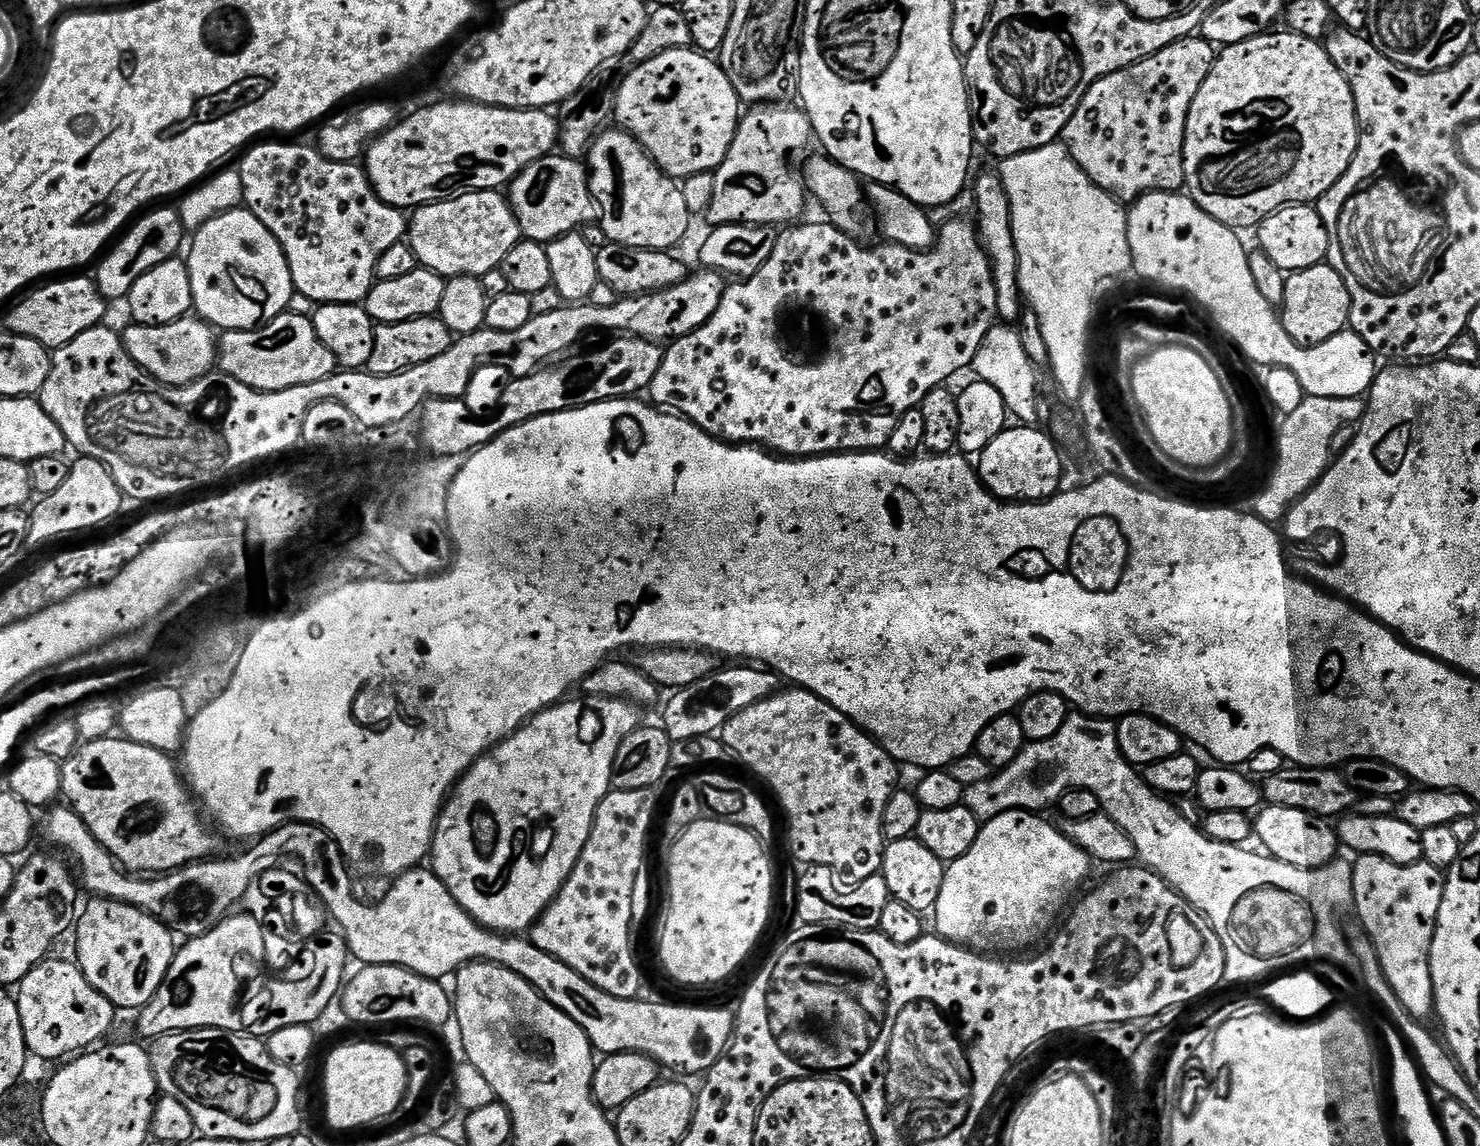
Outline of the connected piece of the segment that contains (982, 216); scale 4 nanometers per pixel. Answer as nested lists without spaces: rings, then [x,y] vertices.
[[[995,171],[992,172],[984,172],[980,177],[975,177],[974,180],[974,188],[976,184],[976,216],[974,215],[974,223],[978,229],[978,235],[980,238],[980,245],[984,248],[984,253],[988,256],[988,261],[990,262],[990,266],[992,267],[992,277],[994,278],[994,290],[996,291],[996,314],[997,317],[1005,325],[1015,325],[1017,321],[1019,321],[1022,313],[1025,311],[1026,304],[1020,295],[1020,279],[1018,278],[1018,250],[1016,249],[1016,243],[1014,242],[1014,234],[1012,233],[1012,211],[1010,210],[1010,198],[1006,198],[1006,186],[1002,186],[1002,182],[1000,181],[999,175]]]

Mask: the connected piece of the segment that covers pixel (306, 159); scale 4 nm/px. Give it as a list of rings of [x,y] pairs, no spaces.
[[[257,143],[255,146],[249,147],[243,153],[243,155],[245,154],[244,161],[238,164],[238,171],[242,178],[242,190],[244,191],[243,207],[252,212],[254,218],[258,218],[258,222],[262,222],[262,226],[266,226],[266,230],[270,230],[270,234],[274,234],[274,238],[278,238],[278,242],[286,254],[286,262],[290,266],[290,278],[292,279],[293,289],[299,295],[301,292],[306,299],[313,300],[313,305],[316,306],[322,304],[360,304],[367,301],[368,291],[372,289],[372,285],[377,281],[376,267],[382,258],[382,254],[386,254],[386,250],[390,250],[390,246],[401,243],[405,239],[408,231],[408,220],[405,213],[399,208],[382,202],[382,198],[378,198],[378,194],[372,189],[372,184],[359,163],[334,162],[322,155],[319,148],[311,143],[308,143],[309,145],[259,144]]]

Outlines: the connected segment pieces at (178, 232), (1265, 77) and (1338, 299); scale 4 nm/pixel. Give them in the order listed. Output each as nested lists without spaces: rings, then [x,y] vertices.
[[[168,206],[157,207],[160,208],[157,212],[152,212],[153,210],[145,211],[107,249],[106,255],[95,265],[95,268],[97,268],[96,272],[94,271],[94,279],[98,290],[103,294],[105,300],[109,302],[115,302],[115,300],[123,301],[134,286],[134,282],[138,282],[138,278],[142,278],[142,274],[146,274],[146,270],[150,270],[154,266],[162,266],[162,262],[173,259],[179,253],[176,251],[180,247],[182,247],[181,249],[185,247],[186,236],[184,240],[184,235],[186,235],[186,229],[180,221],[179,211],[175,207],[164,207]]]
[[[1272,30],[1265,35],[1250,38],[1246,42],[1221,47],[1206,82],[1202,82],[1202,90],[1198,90],[1198,94],[1194,94],[1194,106],[1190,106],[1190,114],[1186,118],[1186,138],[1184,139],[1186,192],[1199,208],[1206,210],[1206,214],[1210,214],[1210,218],[1222,222],[1227,228],[1256,230],[1266,218],[1270,218],[1270,214],[1274,214],[1286,206],[1291,204],[1315,205],[1322,199],[1326,190],[1330,190],[1330,186],[1334,186],[1334,182],[1338,182],[1338,178],[1342,178],[1342,174],[1346,174],[1346,170],[1358,150],[1359,141],[1360,127],[1356,113],[1356,99],[1350,90],[1350,82],[1346,82],[1342,70],[1338,70],[1338,66],[1334,66],[1323,43],[1306,38],[1297,32]]]
[[[1325,262],[1288,276],[1280,320],[1284,323],[1286,334],[1290,334],[1294,342],[1298,342],[1303,348],[1313,348],[1349,327],[1351,305],[1350,290],[1346,290],[1342,274],[1338,274],[1338,270]]]

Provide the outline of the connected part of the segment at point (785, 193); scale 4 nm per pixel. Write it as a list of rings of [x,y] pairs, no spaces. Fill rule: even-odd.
[[[773,102],[770,104],[762,104],[753,107],[751,110],[745,111],[740,117],[740,125],[734,134],[734,142],[730,146],[730,154],[726,154],[726,158],[722,162],[722,166],[718,166],[714,173],[714,198],[710,198],[710,206],[706,213],[706,219],[709,220],[709,225],[715,226],[718,224],[767,224],[769,226],[791,226],[801,219],[800,216],[804,212],[804,188],[806,192],[806,180],[803,175],[796,173],[796,168],[792,165],[792,155],[795,152],[800,152],[808,143],[813,143],[814,133],[812,123],[803,107],[795,106],[791,108],[788,102]]]

